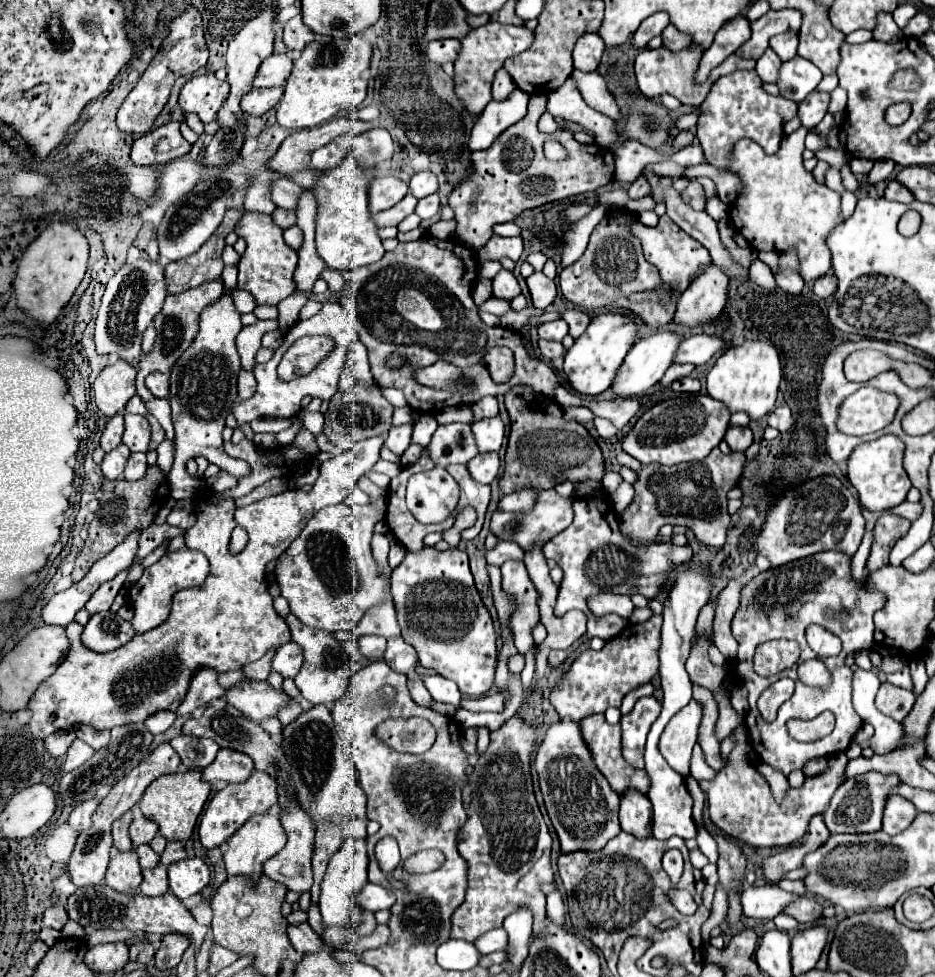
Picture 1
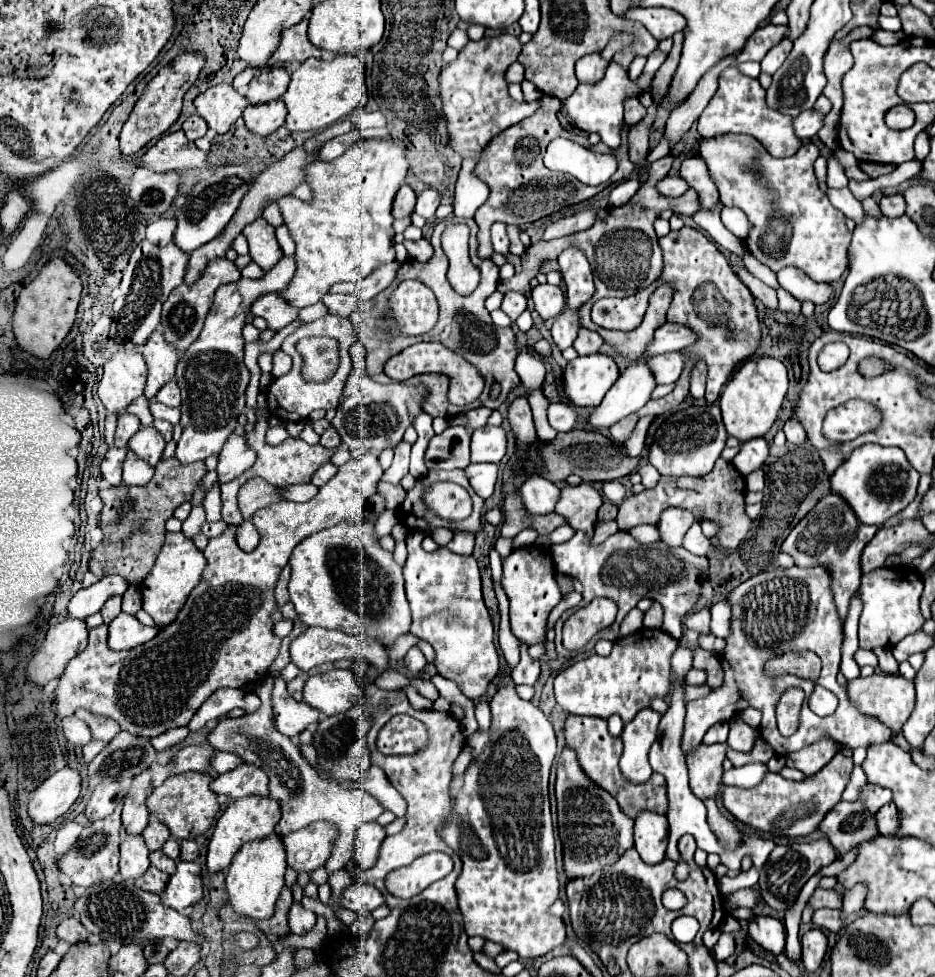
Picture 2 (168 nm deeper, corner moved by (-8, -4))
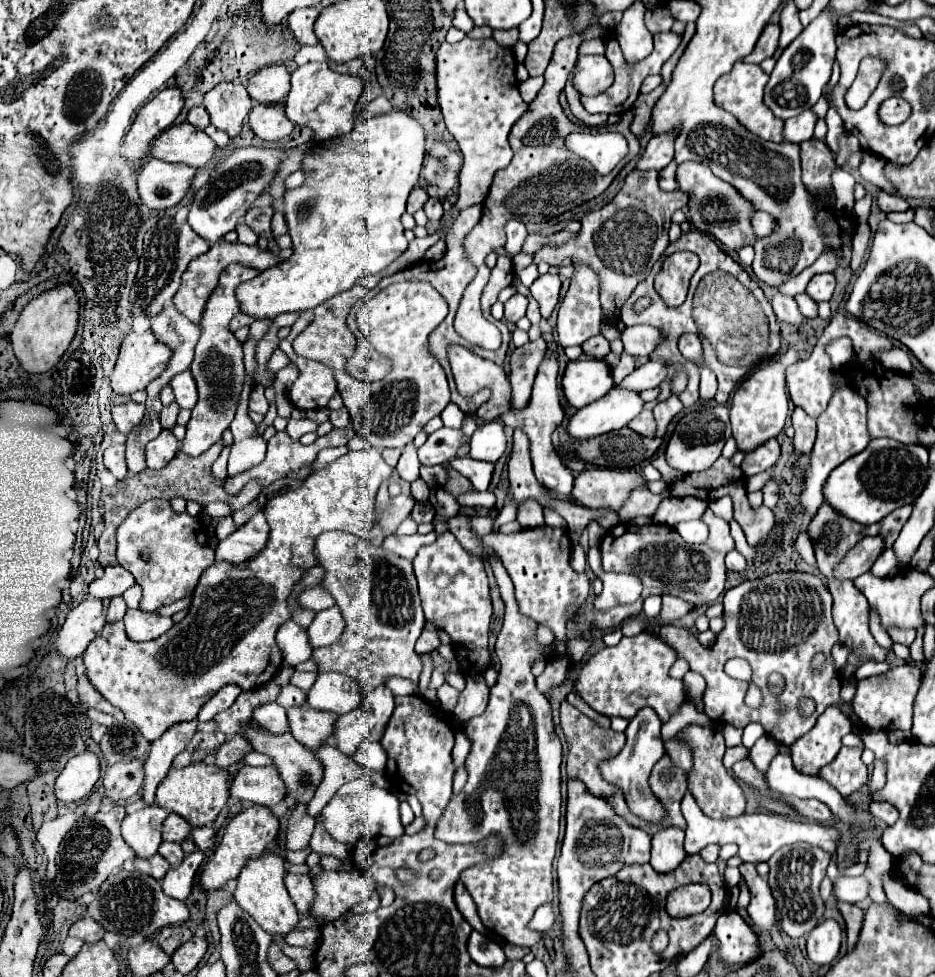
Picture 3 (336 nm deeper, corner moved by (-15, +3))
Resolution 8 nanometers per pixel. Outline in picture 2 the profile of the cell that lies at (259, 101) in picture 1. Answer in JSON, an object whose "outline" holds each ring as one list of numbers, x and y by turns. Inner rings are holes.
{"outline":[[283,100,255,104,255,106,249,104,243,112,243,120,245,120,247,130,257,136,273,134,277,128,281,128,285,124,285,116,287,116,287,108,285,108]]}

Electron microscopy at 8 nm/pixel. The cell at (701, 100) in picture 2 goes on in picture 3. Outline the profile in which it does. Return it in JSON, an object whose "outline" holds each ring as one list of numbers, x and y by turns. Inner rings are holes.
{"outline":[[670,129,666,133,654,135,648,141,646,151,644,151,642,159,636,163,636,167,642,169,642,171,648,171,648,169,664,169,674,159,674,141,676,141,676,135,678,133,680,131]]}

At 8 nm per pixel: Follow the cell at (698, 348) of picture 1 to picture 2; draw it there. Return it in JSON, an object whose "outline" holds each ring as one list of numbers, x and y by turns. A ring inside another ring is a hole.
{"outline":[[669,352,661,356,647,358,649,370,653,370,653,378,657,384,673,384,677,382,681,370,683,370,683,354,681,352]]}

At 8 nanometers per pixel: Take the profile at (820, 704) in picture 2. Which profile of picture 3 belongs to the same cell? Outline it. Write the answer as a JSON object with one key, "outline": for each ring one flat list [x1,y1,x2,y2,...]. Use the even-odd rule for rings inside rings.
{"outline":[[828,707,808,731,808,735,800,737,792,749,792,761,796,771,804,775,816,775,824,765,828,765,840,751,840,739,852,731,852,723,848,717,840,713,838,707]]}

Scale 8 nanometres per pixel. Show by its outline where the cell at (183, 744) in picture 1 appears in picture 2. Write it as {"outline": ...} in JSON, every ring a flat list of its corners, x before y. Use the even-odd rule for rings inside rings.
{"outline":[[215,750,217,754,213,756,213,762,211,762,211,766,219,772,219,774,223,774,223,772,229,772,229,770,235,770,237,766,241,766,243,762,241,762,241,758,237,758,235,754,229,754,229,752,221,752,221,750]]}

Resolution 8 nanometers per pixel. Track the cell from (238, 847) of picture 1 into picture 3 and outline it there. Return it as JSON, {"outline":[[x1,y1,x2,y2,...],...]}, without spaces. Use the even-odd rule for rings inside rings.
{"outline":[[262,853,260,857,248,859,248,863,238,875,238,885,234,891,234,901,246,913,250,913,256,919,256,923,270,935,288,935,300,921,300,915,296,915,296,907,284,887,284,877,286,877,284,857,278,853]]}

